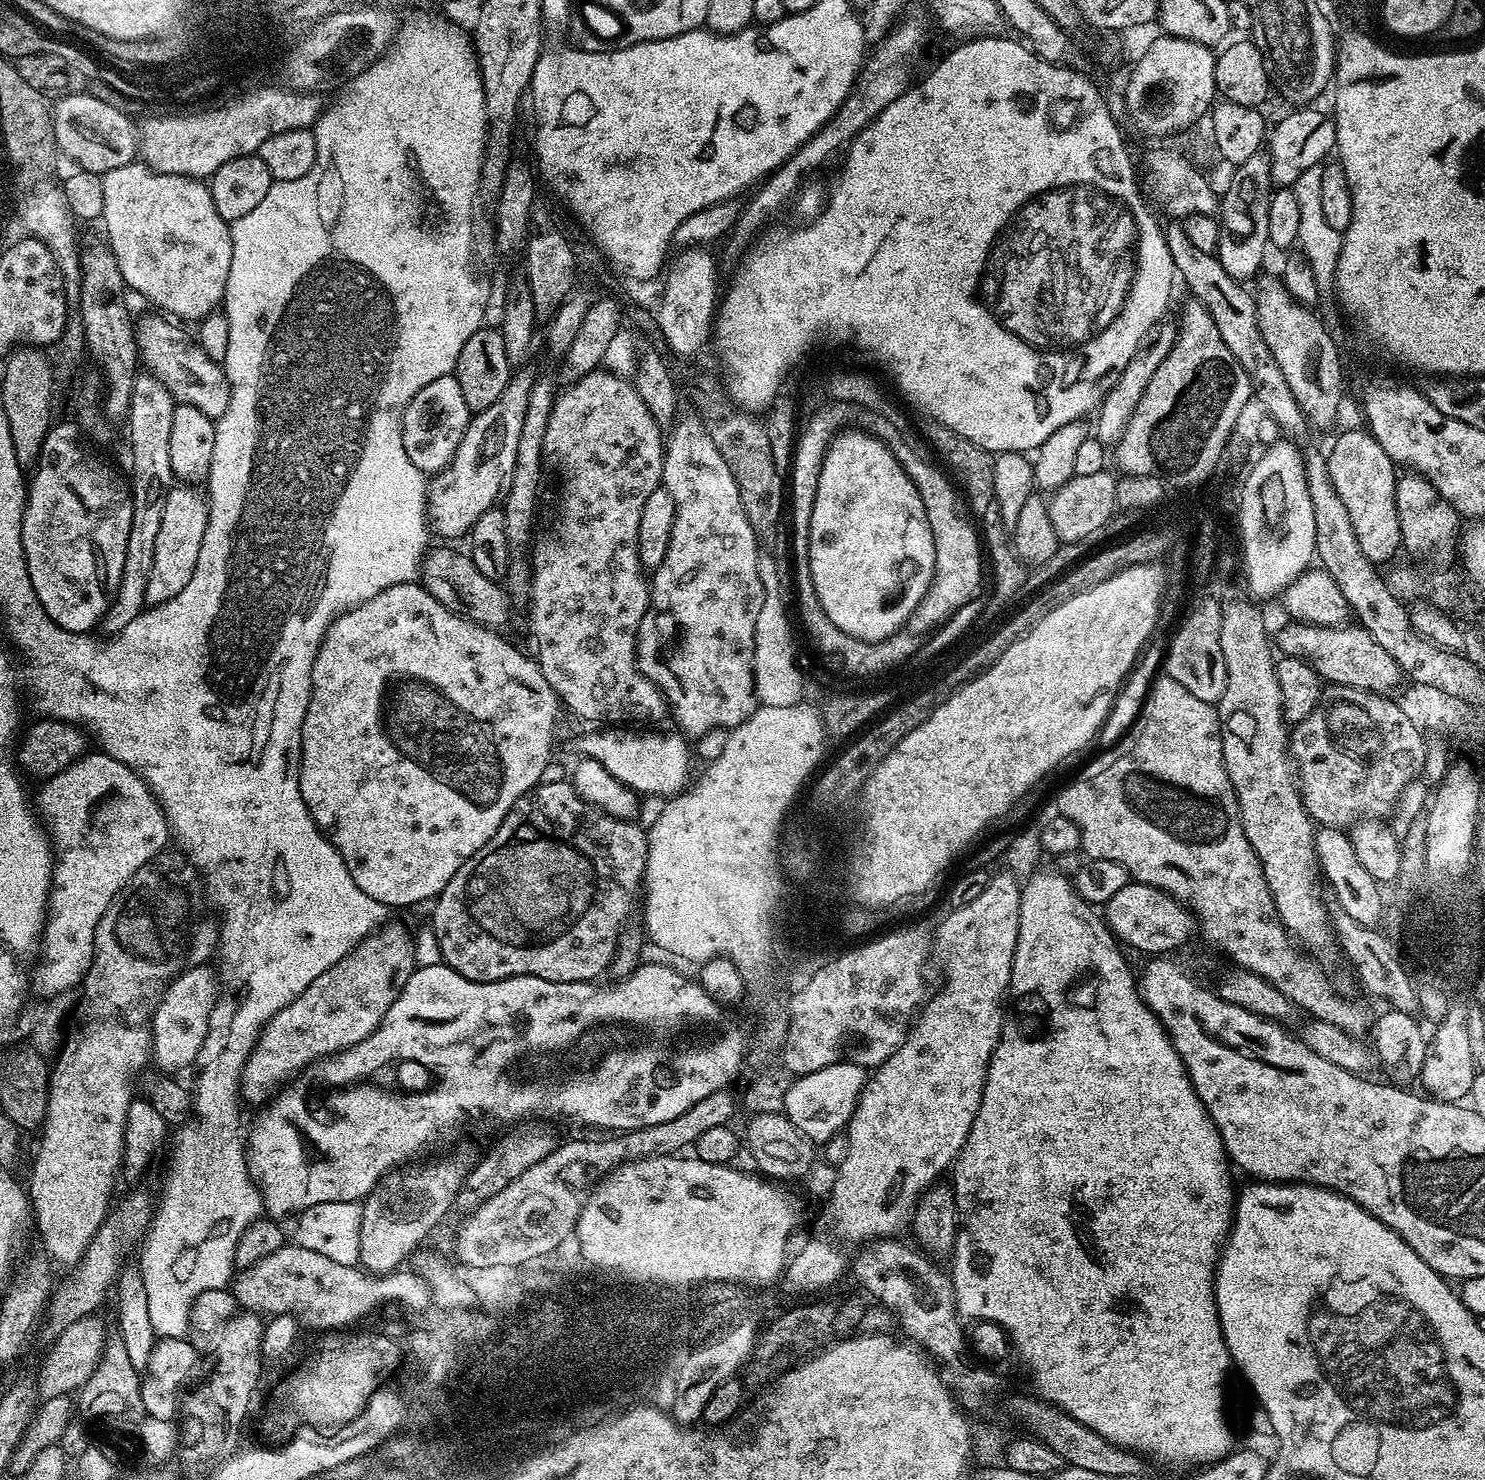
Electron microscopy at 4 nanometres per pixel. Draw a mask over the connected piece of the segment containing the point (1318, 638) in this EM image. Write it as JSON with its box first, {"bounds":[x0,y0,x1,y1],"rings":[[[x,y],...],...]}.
{"bounds":[1274,622,1402,693],"rings":[[[1288,622],[1288,625],[1274,636],[1274,644],[1277,649],[1281,648],[1279,651],[1283,655],[1308,661],[1321,681],[1328,683],[1329,680],[1329,685],[1345,684],[1367,692],[1391,693],[1392,686],[1402,676],[1394,658],[1382,650],[1364,627],[1348,627]]]}

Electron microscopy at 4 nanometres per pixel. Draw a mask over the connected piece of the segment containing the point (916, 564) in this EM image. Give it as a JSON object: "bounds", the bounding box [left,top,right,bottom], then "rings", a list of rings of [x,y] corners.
{"bounds":[810,430,935,644],"rings":[[[848,430],[833,439],[828,452],[824,456],[822,474],[818,478],[818,494],[814,495],[814,510],[810,514],[810,578],[814,578],[814,590],[818,594],[818,602],[822,602],[822,610],[826,610],[826,618],[838,626],[846,634],[862,639],[871,644],[879,644],[888,636],[892,636],[905,627],[911,612],[920,603],[931,585],[935,574],[935,540],[923,508],[922,497],[909,474],[899,465],[898,459],[887,445],[867,432]]]}

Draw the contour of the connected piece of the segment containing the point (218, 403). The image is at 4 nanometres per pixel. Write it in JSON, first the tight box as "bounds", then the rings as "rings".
{"bounds":[135,315,232,422],"rings":[[[156,315],[160,316],[144,316],[135,321],[139,363],[143,367],[145,364],[148,367],[145,369],[154,378],[158,378],[158,382],[162,382],[166,390],[170,390],[172,399],[177,404],[189,404],[202,410],[202,414],[206,414],[213,422],[219,420],[232,397],[223,367],[206,356],[206,351],[202,350],[200,341],[192,332],[183,332],[179,328],[181,325],[167,315]]]}

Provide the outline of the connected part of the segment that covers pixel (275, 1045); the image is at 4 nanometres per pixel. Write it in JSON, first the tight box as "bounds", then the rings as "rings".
{"bounds":[242,923,418,1097],"rings":[[[385,923],[379,930],[365,936],[364,941],[356,949],[348,952],[346,958],[342,958],[342,962],[334,962],[334,966],[330,966],[326,974],[318,974],[318,978],[314,978],[314,982],[306,986],[301,996],[294,998],[290,1006],[274,1014],[272,1021],[260,1033],[260,1041],[244,1067],[242,1084],[247,1091],[249,1088],[250,1091],[267,1097],[275,1093],[278,1086],[283,1085],[308,1064],[319,1061],[321,1056],[332,1056],[335,1052],[366,1040],[369,1034],[380,1025],[386,1010],[394,1006],[394,998],[398,998],[410,974],[418,967],[413,933],[411,931],[408,933],[400,924],[392,923]]]}

